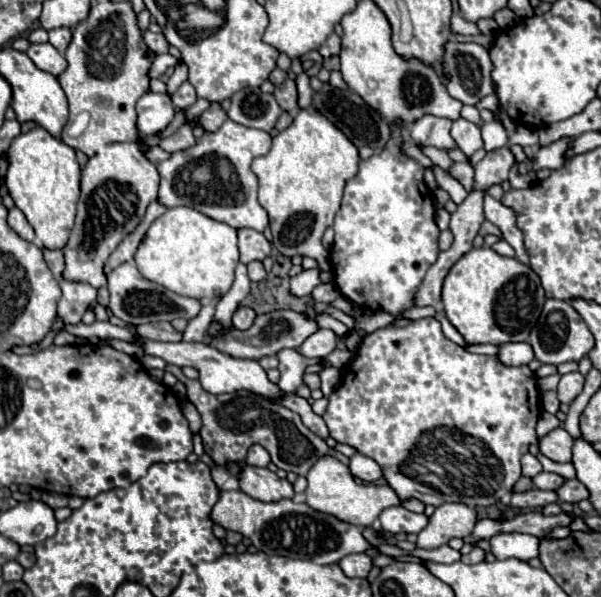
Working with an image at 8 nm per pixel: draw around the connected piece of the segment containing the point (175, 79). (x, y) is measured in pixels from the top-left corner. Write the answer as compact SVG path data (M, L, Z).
M179 61L177 65L175 65L175 73L171 75L171 79L167 81L167 93L171 95L185 79L187 79L187 75L189 75L189 71L187 71L187 67L185 67L185 63L183 61Z

